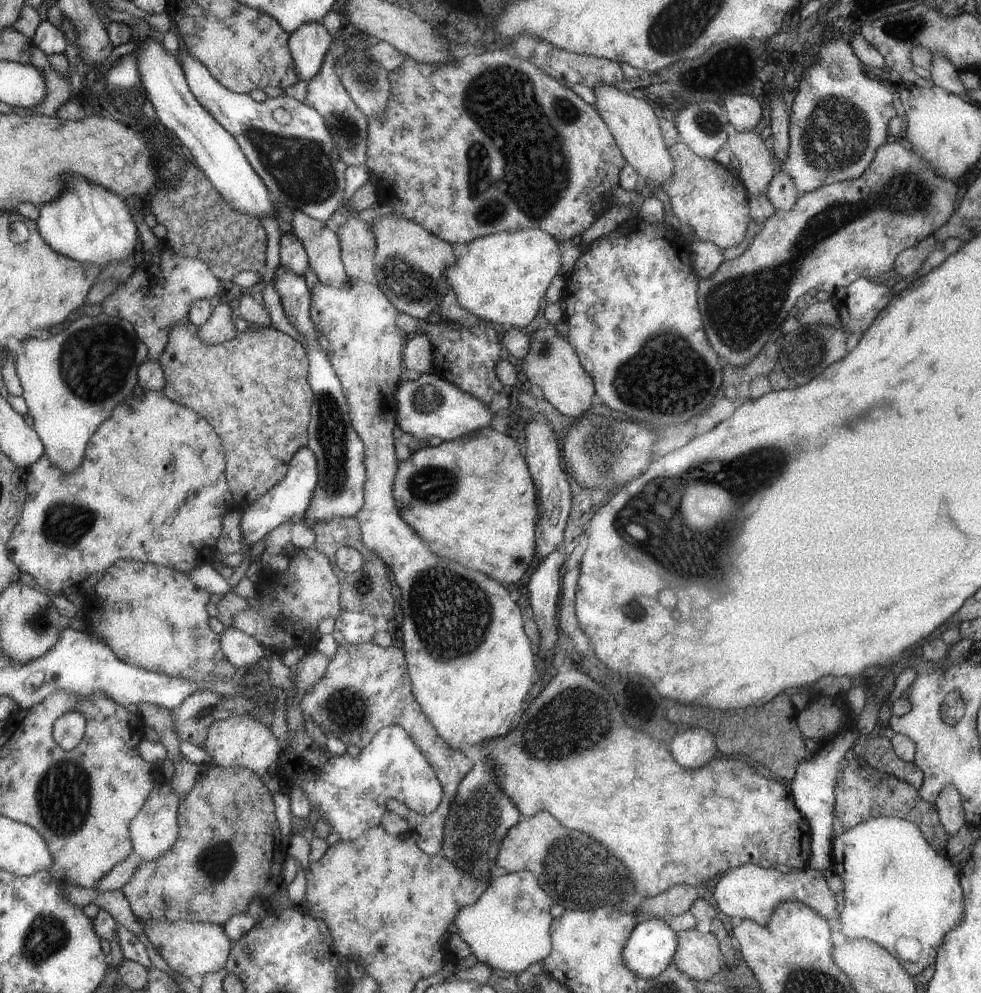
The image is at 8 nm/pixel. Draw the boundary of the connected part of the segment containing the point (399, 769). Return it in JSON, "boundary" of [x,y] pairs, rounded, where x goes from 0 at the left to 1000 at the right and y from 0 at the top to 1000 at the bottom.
{"boundary":[[[409,731],[391,732],[374,752],[368,754],[365,763],[359,763],[355,758],[350,761],[338,760],[332,751],[322,749],[312,737],[296,736],[294,739],[296,747],[291,747],[285,769],[282,770],[283,779],[294,788],[298,797],[306,794],[314,802],[317,816],[325,816],[326,824],[330,824],[338,832],[338,839],[346,840],[349,848],[366,845],[371,838],[386,833],[389,822],[394,818],[394,809],[399,805],[414,810],[426,820],[438,820],[452,806],[452,791],[449,790],[440,771],[436,769],[433,759]]]}

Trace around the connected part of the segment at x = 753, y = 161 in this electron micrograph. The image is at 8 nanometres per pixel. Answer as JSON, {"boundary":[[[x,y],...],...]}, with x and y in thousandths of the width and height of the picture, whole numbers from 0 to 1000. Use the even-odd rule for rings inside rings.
{"boundary":[[[767,132],[746,133],[742,150],[754,167],[753,178],[762,197],[780,195],[792,171],[791,161],[777,137]]]}

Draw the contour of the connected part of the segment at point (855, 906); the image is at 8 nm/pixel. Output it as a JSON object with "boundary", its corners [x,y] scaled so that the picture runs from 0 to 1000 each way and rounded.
{"boundary":[[[894,822],[893,824],[885,825],[884,828],[877,829],[876,832],[869,833],[867,836],[861,836],[858,841],[851,843],[850,864],[851,868],[847,878],[854,880],[860,890],[860,895],[857,899],[858,904],[860,904],[858,906],[860,922],[856,922],[856,931],[860,931],[860,935],[856,939],[857,945],[887,946],[889,949],[893,949],[893,951],[905,956],[905,959],[908,959],[913,965],[918,966],[920,974],[930,983],[938,981],[946,971],[952,971],[952,967],[955,966],[954,959],[957,959],[956,953],[961,951],[960,945],[964,945],[965,939],[975,935],[981,928],[983,922],[983,900],[981,900],[981,894],[979,894],[979,876],[972,872],[969,867],[970,864],[966,866],[962,858],[956,858],[953,854],[950,854],[945,843],[941,841],[940,835],[933,828],[904,822]]]}

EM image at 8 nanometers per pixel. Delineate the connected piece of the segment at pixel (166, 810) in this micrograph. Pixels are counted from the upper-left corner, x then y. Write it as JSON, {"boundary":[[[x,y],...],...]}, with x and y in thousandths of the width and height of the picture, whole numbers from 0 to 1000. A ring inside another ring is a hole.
{"boundary":[[[160,790],[154,801],[151,802],[150,809],[137,826],[134,836],[138,847],[138,858],[147,868],[162,865],[167,862],[167,858],[173,858],[182,846],[182,804],[178,796],[170,790]]]}

